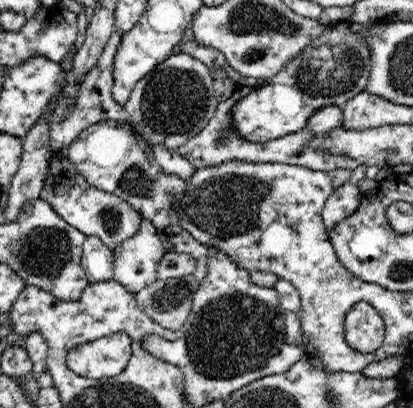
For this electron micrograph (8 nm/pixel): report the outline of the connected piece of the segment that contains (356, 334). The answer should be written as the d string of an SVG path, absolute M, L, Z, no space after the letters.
M358 302L347 312L345 339L362 352L372 352L384 340L385 324L380 313L367 302Z

